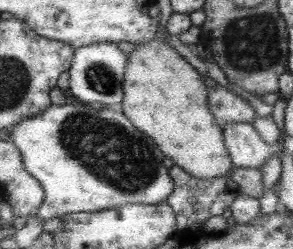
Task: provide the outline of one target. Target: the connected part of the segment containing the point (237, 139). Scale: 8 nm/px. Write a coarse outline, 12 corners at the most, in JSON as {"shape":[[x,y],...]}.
{"shape":[[225,122],[235,167],[261,171],[274,153],[250,123]]}

